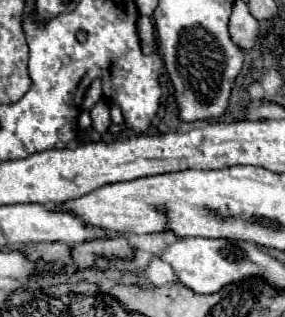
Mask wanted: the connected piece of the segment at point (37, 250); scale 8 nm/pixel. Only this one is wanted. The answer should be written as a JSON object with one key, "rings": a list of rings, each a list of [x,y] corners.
{"rings":[[[44,242],[44,244],[28,244],[24,248],[20,248],[26,256],[30,258],[44,258],[48,262],[54,262],[56,266],[62,266],[62,264],[70,264],[70,256],[68,256],[68,250],[70,246],[66,244],[60,244],[60,242]]]}

